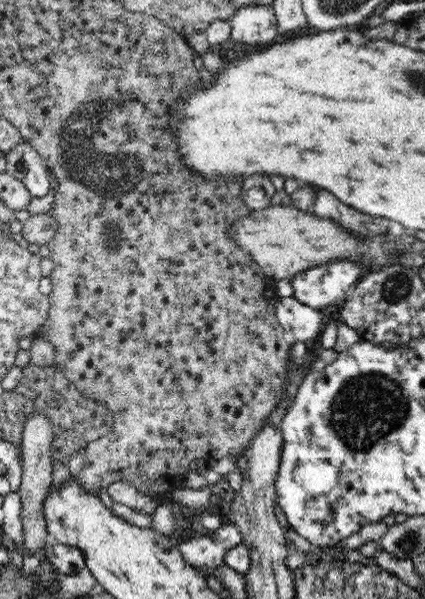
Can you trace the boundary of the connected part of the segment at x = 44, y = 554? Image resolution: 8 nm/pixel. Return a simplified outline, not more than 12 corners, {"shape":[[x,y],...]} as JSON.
{"shape":[[47,542],[39,557],[60,575],[86,566],[79,548]]}

